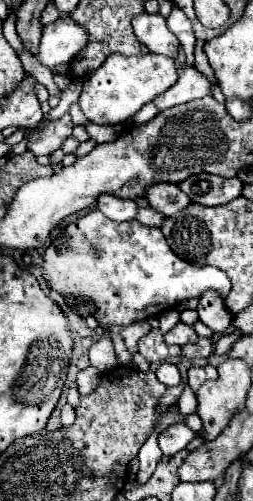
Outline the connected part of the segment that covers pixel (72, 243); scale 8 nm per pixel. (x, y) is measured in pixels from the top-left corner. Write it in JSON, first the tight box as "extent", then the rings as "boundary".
{"extent":[42,210,230,328],"boundary":[[[92,210],[64,226],[50,242],[42,262],[46,284],[64,298],[90,300],[96,308],[94,318],[106,328],[158,316],[204,290],[218,290],[222,296],[230,292],[230,280],[220,268],[184,262],[170,250],[160,228],[148,228],[138,220],[114,222]]]}

